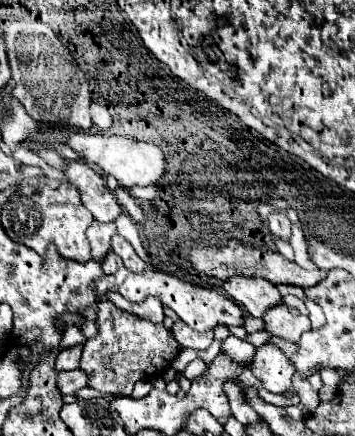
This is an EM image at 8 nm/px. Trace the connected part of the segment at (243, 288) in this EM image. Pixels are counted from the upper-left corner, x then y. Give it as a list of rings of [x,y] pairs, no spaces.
[[[236,275],[226,281],[208,277],[206,285],[210,285],[212,289],[222,289],[226,293],[226,297],[230,297],[234,303],[238,303],[252,317],[262,317],[264,311],[268,311],[270,307],[274,307],[282,301],[278,289],[260,277],[250,279],[250,277]]]

